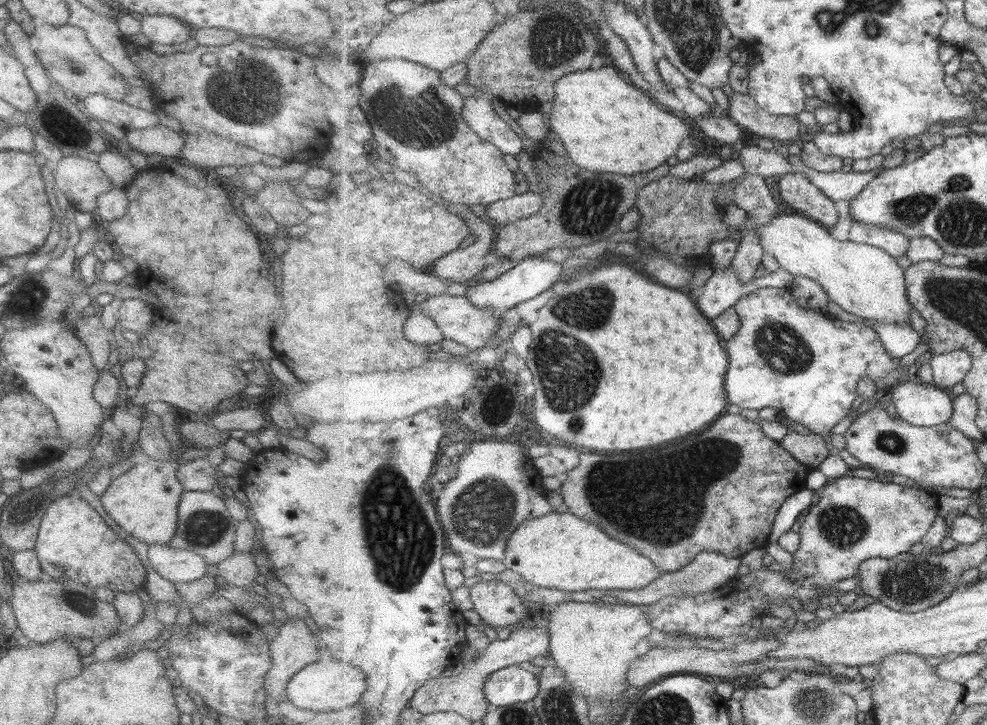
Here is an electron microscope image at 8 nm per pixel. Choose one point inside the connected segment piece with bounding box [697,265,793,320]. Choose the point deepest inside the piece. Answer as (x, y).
(724, 289)

